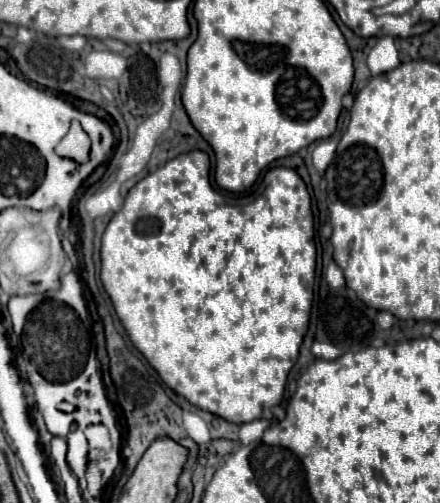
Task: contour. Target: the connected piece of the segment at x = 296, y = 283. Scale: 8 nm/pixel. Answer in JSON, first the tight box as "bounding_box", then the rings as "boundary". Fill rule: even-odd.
{"bounding_box":[101,151,317,425],"boundary":[[[203,151],[181,153],[131,187],[121,211],[113,215],[101,237],[101,283],[109,293],[115,313],[121,319],[135,349],[139,349],[149,365],[161,375],[161,379],[175,393],[183,395],[191,405],[239,425],[263,417],[271,419],[271,407],[281,403],[287,373],[295,365],[299,357],[299,345],[307,333],[315,283],[317,249],[313,241],[313,213],[311,197],[303,179],[289,167],[273,167],[265,173],[259,187],[261,189],[247,203],[223,203],[223,195],[217,193],[209,181],[209,157]]]}

